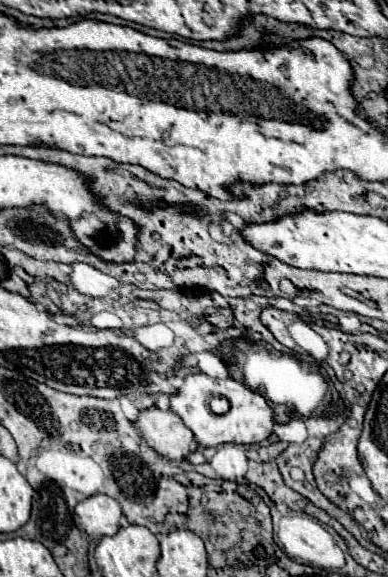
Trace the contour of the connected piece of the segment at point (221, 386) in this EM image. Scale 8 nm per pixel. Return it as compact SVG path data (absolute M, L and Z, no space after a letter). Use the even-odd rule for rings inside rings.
M203 373L185 377L185 383L179 387L179 391L171 395L171 411L183 419L183 423L193 431L195 441L203 447L217 447L223 443L239 443L239 445L261 443L273 433L273 425L275 425L273 409L269 407L267 399L261 393L249 389L247 385L235 379L219 381ZM217 395L225 397L231 403L229 411L223 415L213 413L209 407L211 399Z

